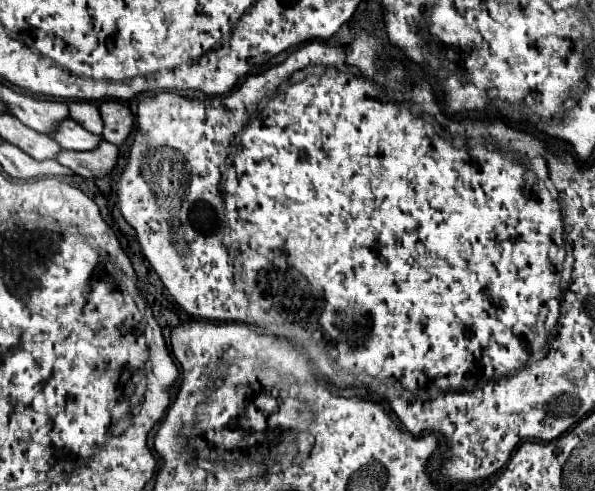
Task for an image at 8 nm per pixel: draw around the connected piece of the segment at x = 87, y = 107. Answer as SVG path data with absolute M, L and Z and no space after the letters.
M69 102L69 116L81 124L85 130L89 130L91 134L101 134L103 130L103 122L97 110L97 104L93 102Z

